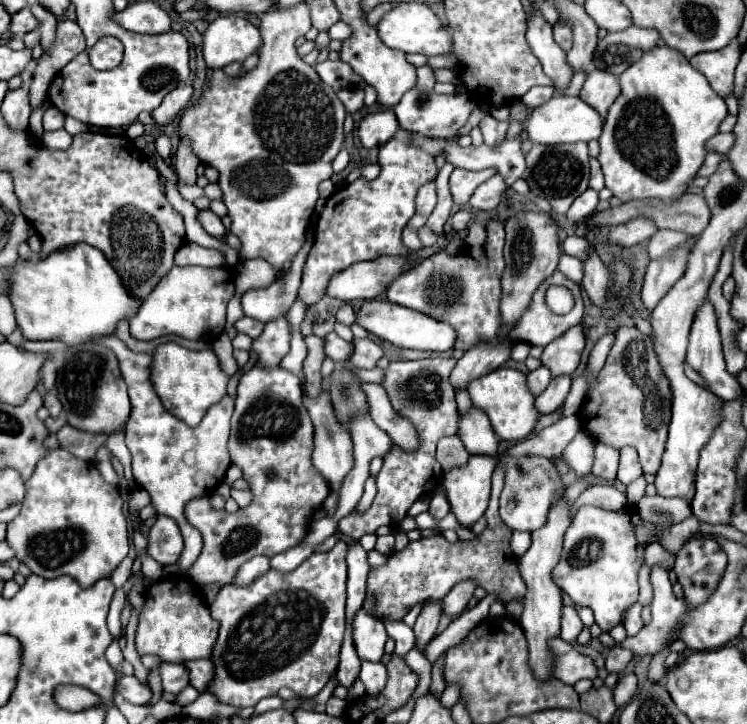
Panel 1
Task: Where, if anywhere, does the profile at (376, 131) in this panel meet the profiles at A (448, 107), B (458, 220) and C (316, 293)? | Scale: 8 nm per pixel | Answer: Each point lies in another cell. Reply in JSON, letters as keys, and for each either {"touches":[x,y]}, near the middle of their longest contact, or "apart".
{"A":{"touches":[396,118]},"B":"apart","C":{"touches":[390,138]}}

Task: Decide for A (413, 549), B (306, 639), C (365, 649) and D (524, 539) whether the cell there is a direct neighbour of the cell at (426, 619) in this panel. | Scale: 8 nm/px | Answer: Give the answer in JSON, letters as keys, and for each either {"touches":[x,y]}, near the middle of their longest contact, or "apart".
{"A":{"touches":[431,599]},"B":"apart","C":"apart","D":"apart"}

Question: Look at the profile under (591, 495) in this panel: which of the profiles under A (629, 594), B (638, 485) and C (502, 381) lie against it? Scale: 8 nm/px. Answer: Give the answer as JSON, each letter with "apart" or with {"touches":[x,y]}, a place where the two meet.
{"A":{"touches":[599,507]},"B":{"touches":[627,500]},"C":"apart"}

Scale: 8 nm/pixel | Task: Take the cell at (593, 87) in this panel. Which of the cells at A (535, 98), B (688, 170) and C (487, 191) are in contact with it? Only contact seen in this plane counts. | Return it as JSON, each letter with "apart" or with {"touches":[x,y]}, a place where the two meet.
{"A":"apart","B":{"touches":[616,96]},"C":"apart"}

